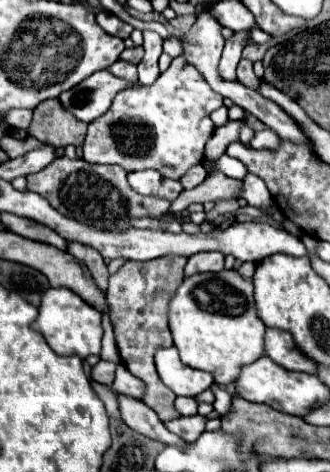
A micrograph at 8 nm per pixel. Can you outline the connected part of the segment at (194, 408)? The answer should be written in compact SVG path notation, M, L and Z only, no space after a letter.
M180 396L180 398L176 398L174 406L178 408L178 412L182 416L194 416L194 414L198 414L198 402L196 402L196 398L184 398L184 396Z

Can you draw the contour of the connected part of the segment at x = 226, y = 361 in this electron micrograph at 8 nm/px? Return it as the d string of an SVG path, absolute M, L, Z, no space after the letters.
M236 270L216 274L194 274L184 278L182 286L170 300L168 324L174 346L186 366L206 370L218 384L234 382L244 364L264 354L266 326L254 310L254 288Z

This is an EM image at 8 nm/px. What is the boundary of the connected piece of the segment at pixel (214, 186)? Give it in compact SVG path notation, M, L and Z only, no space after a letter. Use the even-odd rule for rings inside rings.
M220 172L210 174L200 186L192 188L192 190L184 190L172 204L170 204L170 214L180 216L180 210L186 210L190 204L204 204L208 200L218 202L218 200L226 200L238 198L238 192L242 188L242 182L236 182L236 179L228 178Z

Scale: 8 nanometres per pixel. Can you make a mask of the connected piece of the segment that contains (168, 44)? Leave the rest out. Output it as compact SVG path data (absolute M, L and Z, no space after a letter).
M176 37L165 40L163 52L172 58L179 56L183 52L181 42Z

